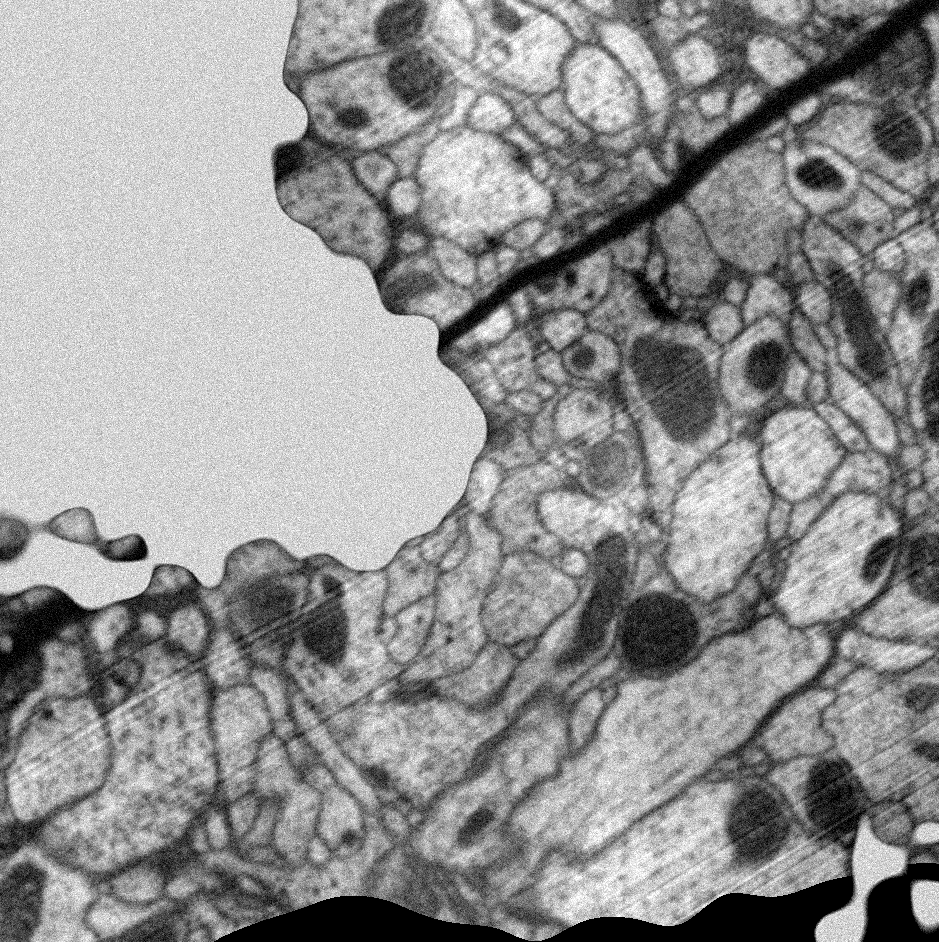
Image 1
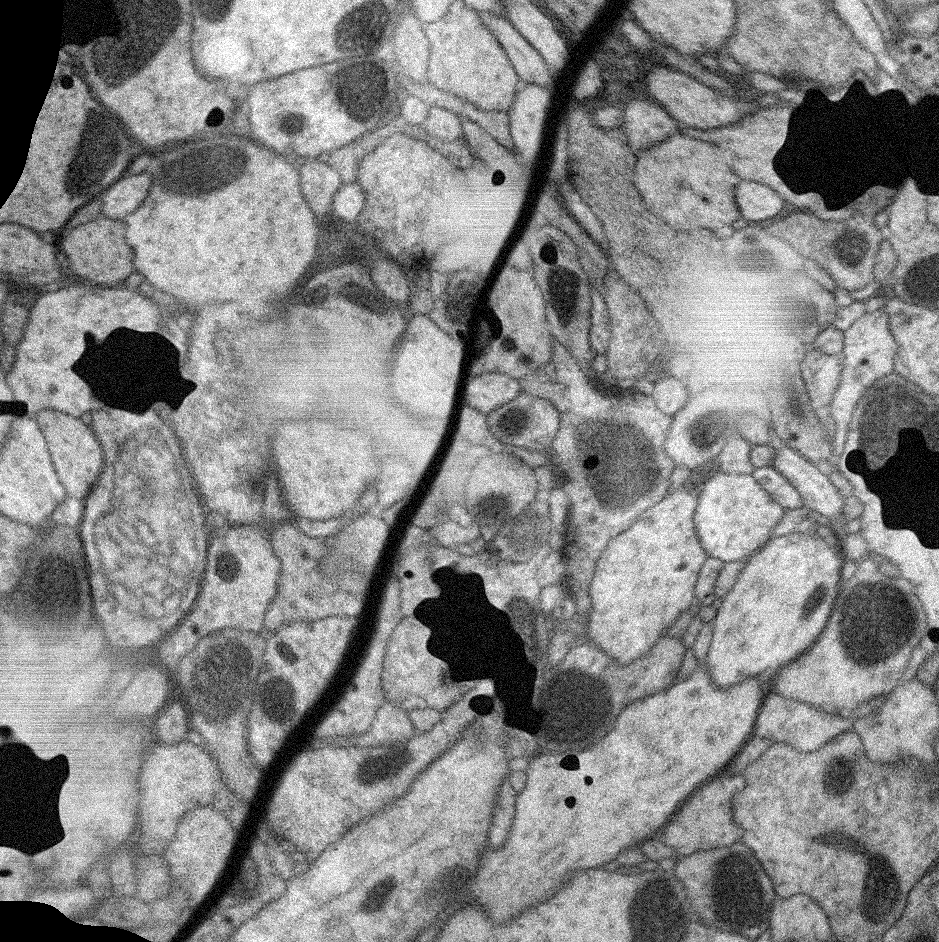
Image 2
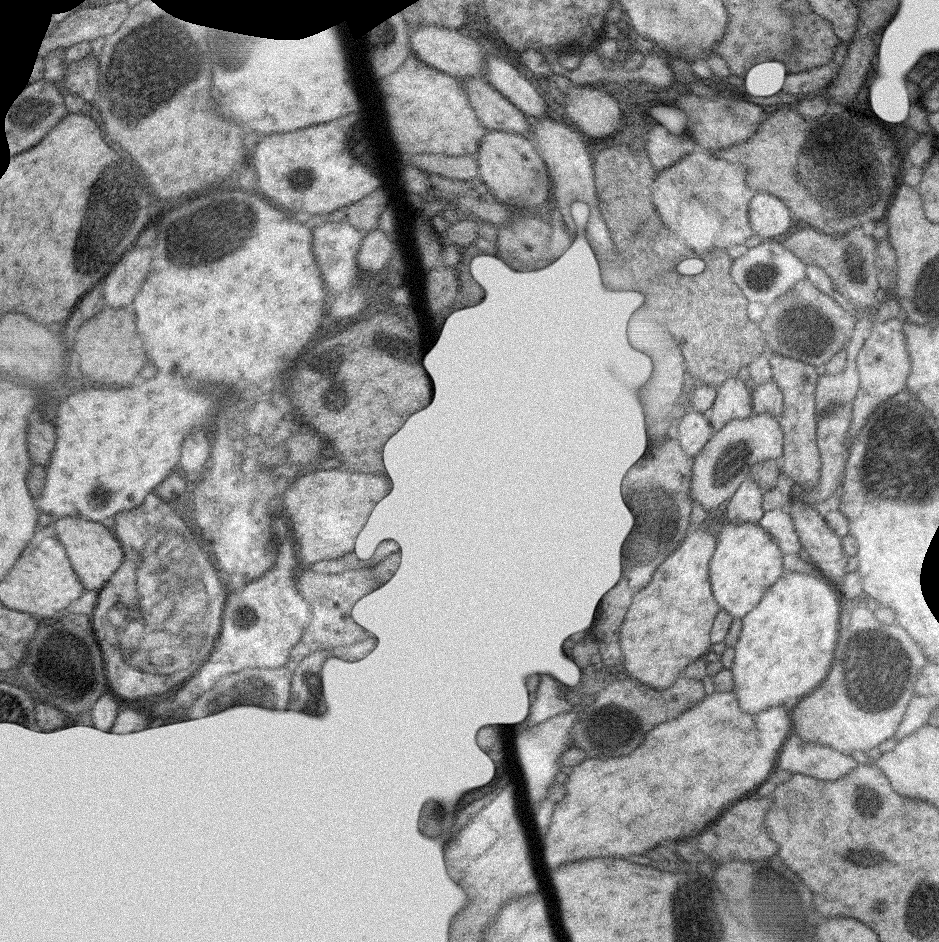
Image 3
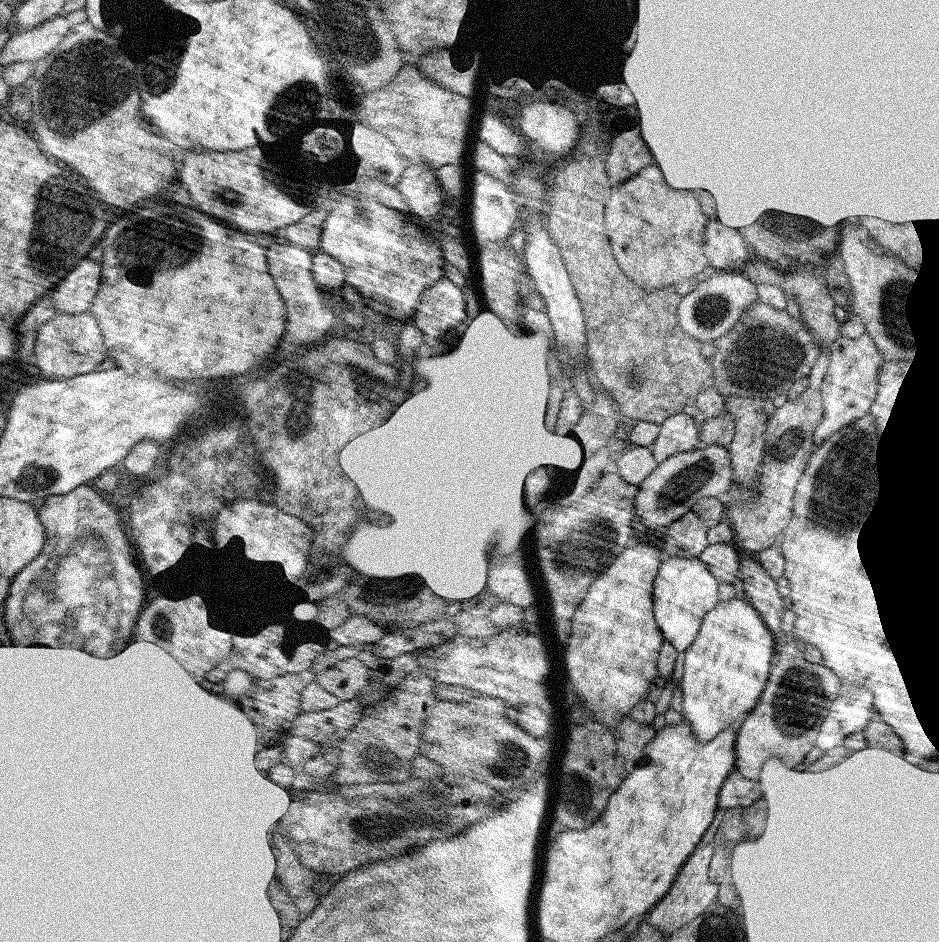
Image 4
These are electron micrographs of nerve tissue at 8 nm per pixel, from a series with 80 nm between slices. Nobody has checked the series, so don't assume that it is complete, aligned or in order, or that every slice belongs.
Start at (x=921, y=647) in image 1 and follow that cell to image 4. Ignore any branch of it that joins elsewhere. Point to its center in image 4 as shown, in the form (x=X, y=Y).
(x=736, y=791)

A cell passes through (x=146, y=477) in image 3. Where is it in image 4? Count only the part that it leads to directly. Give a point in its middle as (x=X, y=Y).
(x=66, y=431)

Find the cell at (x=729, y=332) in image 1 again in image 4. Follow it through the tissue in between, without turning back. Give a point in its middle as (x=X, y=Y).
(x=636, y=464)

